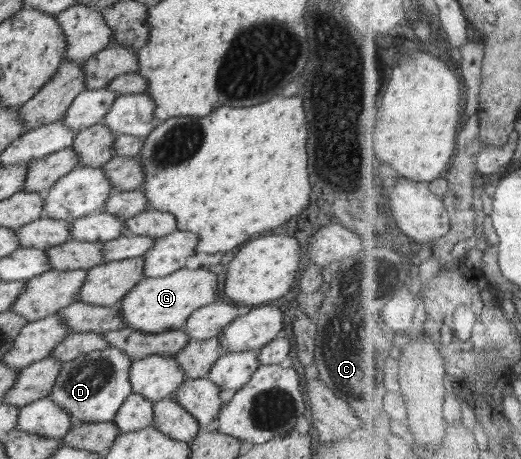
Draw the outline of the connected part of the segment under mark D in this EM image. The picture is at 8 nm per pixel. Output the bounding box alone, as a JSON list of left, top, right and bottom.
[48,347,132,424]

